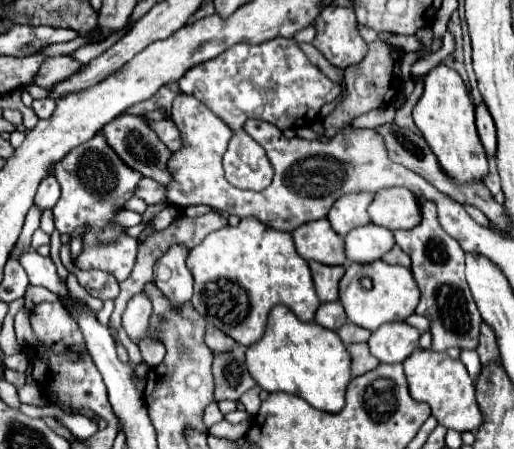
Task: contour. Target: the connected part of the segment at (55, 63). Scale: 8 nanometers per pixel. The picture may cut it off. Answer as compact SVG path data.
M54 55L54 57L46 57L38 69L38 73L34 75L32 83L38 87L52 87L54 83L70 77L74 71L78 71L78 61L70 59L68 55Z

